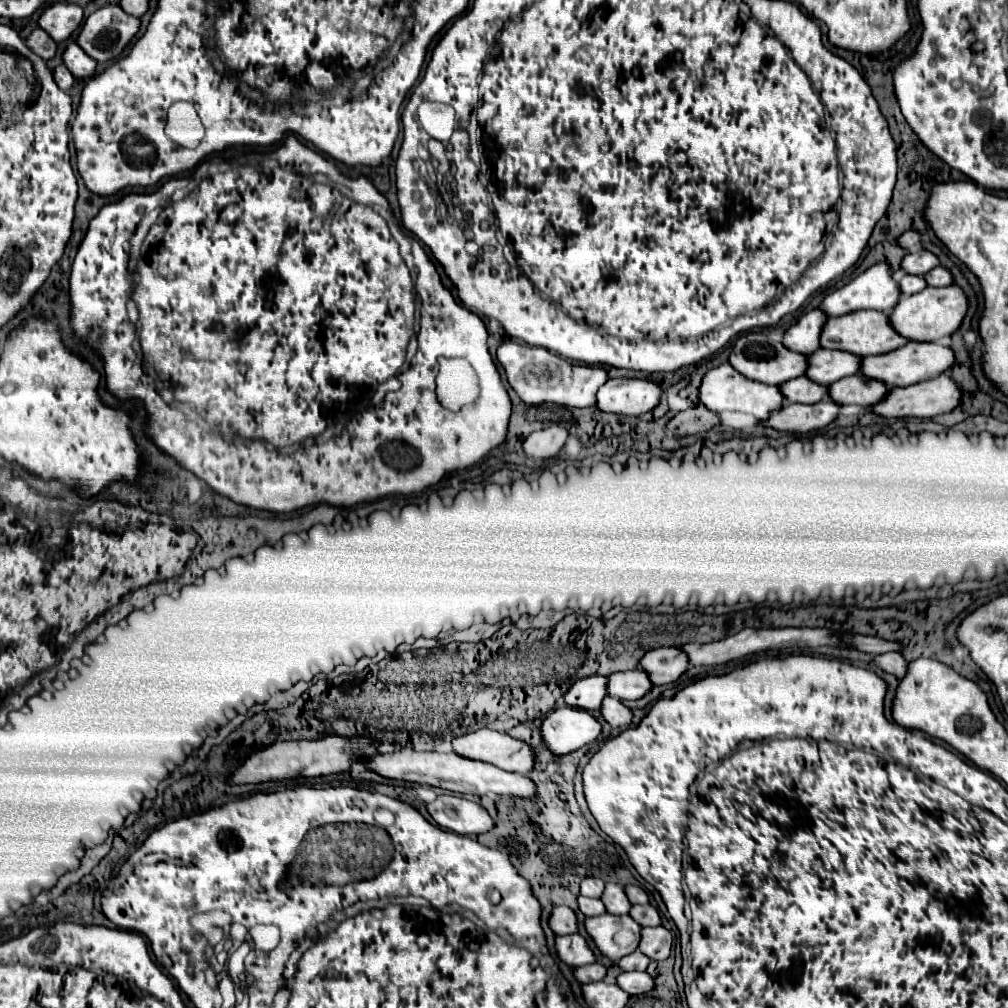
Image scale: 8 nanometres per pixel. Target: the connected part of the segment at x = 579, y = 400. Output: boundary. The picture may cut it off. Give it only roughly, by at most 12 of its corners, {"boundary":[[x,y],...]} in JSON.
{"boundary":[[518,342],[496,352],[526,404],[594,406],[608,380],[574,364]]}

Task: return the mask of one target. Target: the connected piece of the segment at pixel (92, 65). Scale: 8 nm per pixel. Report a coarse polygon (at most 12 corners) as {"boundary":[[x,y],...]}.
{"boundary":[[68,44],[64,64],[76,78],[96,74],[98,62],[78,44]]}

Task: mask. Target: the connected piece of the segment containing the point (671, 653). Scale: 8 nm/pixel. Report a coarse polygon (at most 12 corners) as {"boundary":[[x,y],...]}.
{"boundary":[[654,648],[640,664],[656,686],[690,666],[680,648]]}

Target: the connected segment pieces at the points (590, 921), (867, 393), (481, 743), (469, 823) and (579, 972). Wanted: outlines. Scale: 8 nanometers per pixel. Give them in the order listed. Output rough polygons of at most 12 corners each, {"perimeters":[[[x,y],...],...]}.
{"perimeters":[[[630,914],[584,924],[614,962],[638,950],[642,926]],[[846,376],[830,386],[836,404],[874,406],[890,388],[870,376]],[[484,728],[454,738],[460,756],[530,774],[534,748]],[[438,796],[428,812],[440,828],[466,836],[494,830],[486,808]],[[600,962],[574,970],[576,978],[586,982],[604,980],[606,968]]]}

